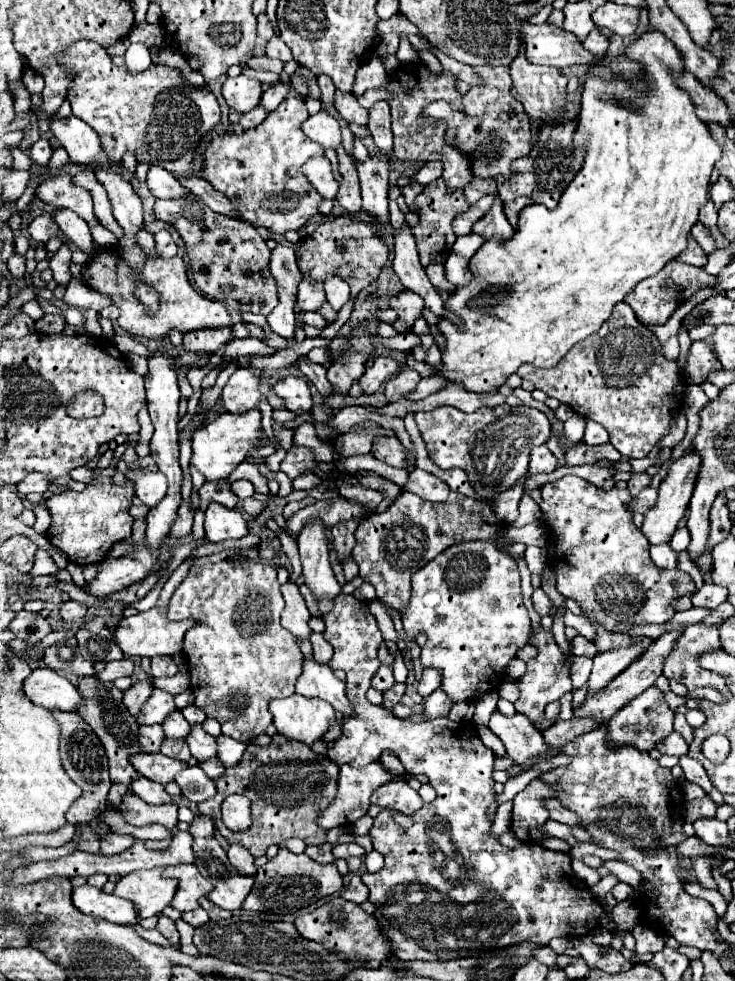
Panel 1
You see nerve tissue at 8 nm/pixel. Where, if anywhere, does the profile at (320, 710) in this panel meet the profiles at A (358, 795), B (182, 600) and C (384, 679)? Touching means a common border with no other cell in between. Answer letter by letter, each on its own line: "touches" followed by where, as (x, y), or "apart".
A: apart
B: touches (273, 699)
C: apart

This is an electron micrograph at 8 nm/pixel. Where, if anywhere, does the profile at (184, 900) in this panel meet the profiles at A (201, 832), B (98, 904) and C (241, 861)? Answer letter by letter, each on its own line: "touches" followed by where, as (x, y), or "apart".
A: touches (205, 877)
B: apart
C: apart

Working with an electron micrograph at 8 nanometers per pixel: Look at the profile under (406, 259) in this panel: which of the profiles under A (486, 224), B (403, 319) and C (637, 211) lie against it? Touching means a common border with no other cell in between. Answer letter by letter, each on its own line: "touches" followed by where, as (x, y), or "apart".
A: apart
B: touches (417, 294)
C: touches (446, 308)

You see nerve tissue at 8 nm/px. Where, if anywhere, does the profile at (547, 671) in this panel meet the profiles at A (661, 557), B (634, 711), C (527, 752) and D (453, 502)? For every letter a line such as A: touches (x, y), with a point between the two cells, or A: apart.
A: apart
B: apart
C: touches (527, 717)
D: apart

